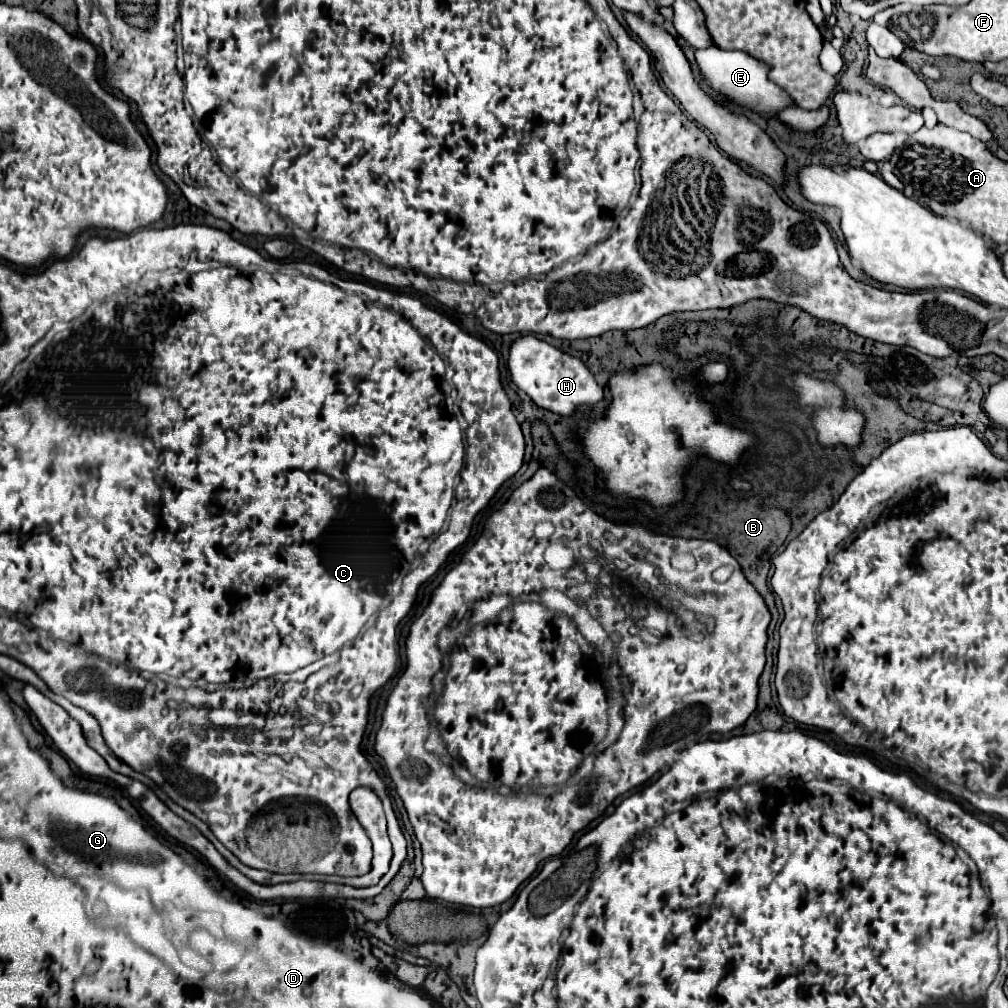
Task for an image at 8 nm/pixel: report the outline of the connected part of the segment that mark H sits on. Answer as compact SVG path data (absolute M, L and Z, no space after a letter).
M534 335L518 337L512 343L508 369L510 369L512 381L522 391L526 391L538 407L558 415L572 415L572 411L578 405L594 405L604 397L602 387L594 381L592 373L586 369L586 365L580 359L558 351L556 347L536 339Z

